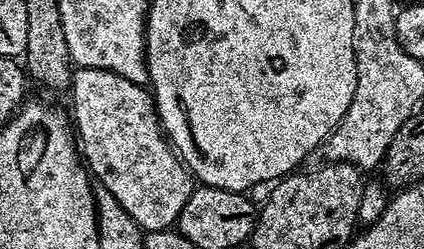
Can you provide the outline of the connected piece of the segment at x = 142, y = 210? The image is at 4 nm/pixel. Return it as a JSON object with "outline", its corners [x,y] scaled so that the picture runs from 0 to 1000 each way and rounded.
{"outline":[[[196,269],[170,289],[170,365],[167,478],[177,498],[177,558],[217,715],[248,751],[252,775],[262,775],[262,791],[271,791],[271,807],[281,807],[281,823],[290,823],[290,839],[300,839],[300,855],[309,855],[316,888],[344,932],[406,916],[432,823],[441,823],[460,735],[446,675],[427,651],[382,514],[358,378],[335,337],[300,325],[300,309],[222,269]]]}

